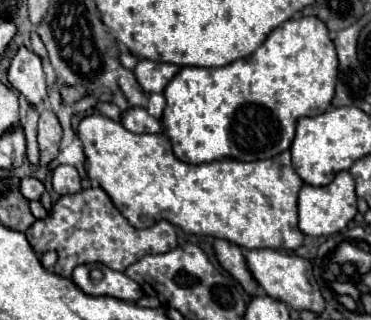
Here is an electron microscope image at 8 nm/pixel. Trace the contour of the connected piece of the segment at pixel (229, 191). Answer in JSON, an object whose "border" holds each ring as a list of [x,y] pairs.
{"border":[[[98,113],[88,115],[78,123],[76,137],[84,147],[88,177],[108,193],[116,209],[120,209],[120,213],[136,229],[146,229],[150,227],[150,221],[156,223],[160,219],[166,219],[172,225],[178,225],[184,233],[228,239],[230,243],[246,249],[296,249],[302,245],[304,235],[296,225],[296,199],[304,181],[292,169],[290,151],[284,151],[272,159],[252,163],[224,159],[190,165],[176,159],[166,135],[136,135],[124,129],[120,123]]]}

